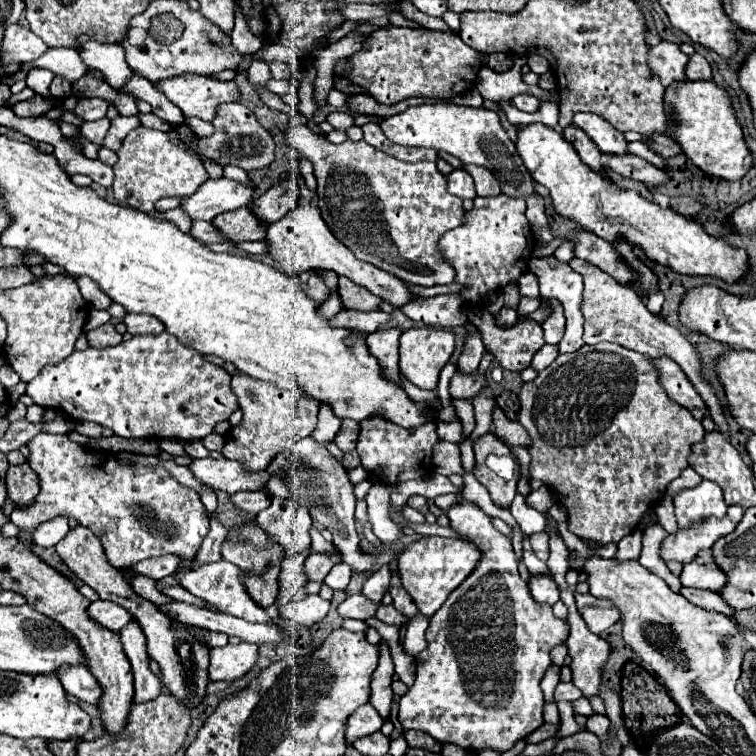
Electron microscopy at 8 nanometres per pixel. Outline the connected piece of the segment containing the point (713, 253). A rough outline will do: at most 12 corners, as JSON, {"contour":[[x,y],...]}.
{"contour":[[544,124],[516,150],[556,214],[678,274],[734,284],[748,250],[618,188]]}

